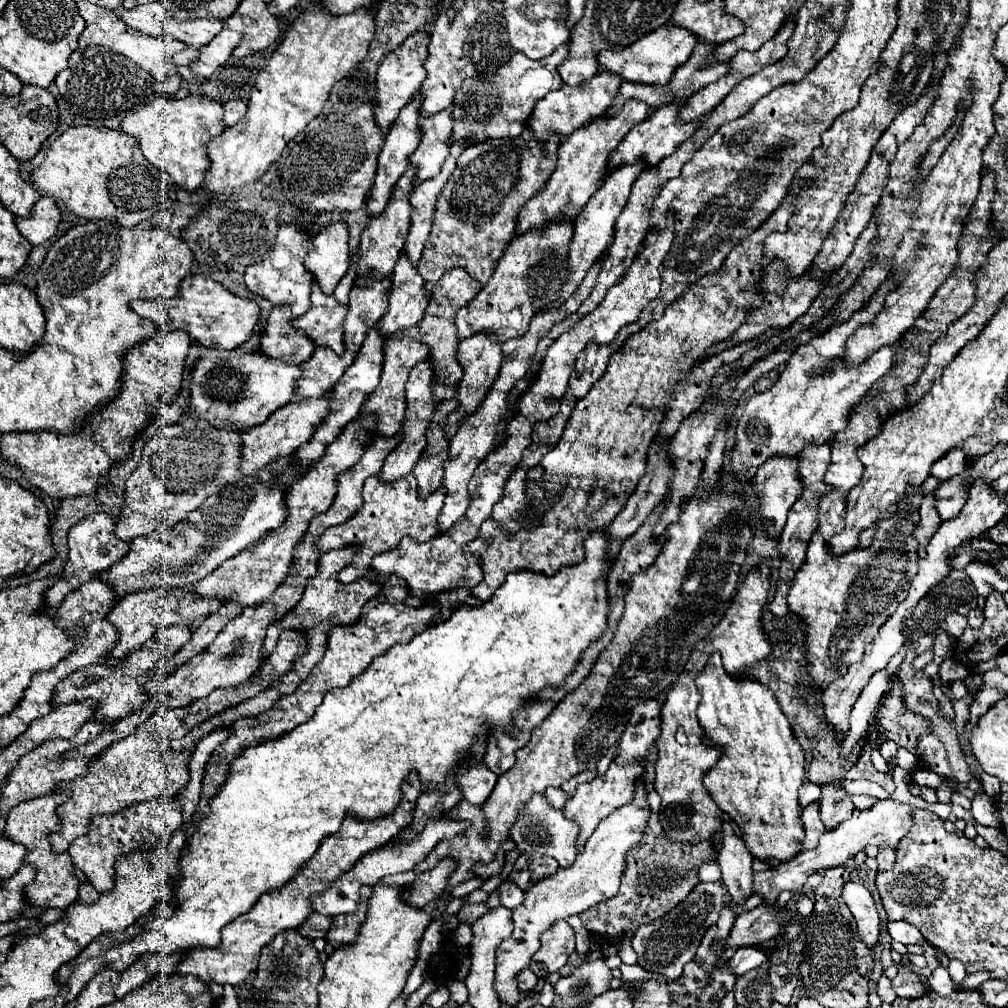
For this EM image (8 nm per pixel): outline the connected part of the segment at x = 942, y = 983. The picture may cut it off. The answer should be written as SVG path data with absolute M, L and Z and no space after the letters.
M941 965L933 971L933 975L929 977L929 987L939 995L951 995L951 991L955 991L955 983L945 965Z

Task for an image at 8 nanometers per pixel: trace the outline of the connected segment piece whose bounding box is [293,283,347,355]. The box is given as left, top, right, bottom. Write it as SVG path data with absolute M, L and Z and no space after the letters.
M319 283L311 285L311 309L293 321L293 327L303 329L317 345L331 347L337 355L343 355L343 315L347 305L339 303L335 295L321 291Z

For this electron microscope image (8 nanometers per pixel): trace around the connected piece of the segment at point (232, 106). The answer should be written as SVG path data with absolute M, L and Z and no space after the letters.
M227 101L225 103L225 123L227 127L233 127L235 123L239 123L239 119L243 119L247 111L247 105L243 101Z

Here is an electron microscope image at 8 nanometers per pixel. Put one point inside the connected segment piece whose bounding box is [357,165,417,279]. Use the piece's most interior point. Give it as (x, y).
(382, 241)

